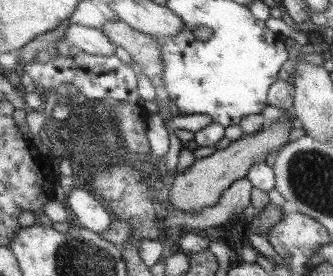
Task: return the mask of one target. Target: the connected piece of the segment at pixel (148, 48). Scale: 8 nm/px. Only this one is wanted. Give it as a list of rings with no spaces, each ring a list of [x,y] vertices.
[[[117,20],[106,21],[100,30],[114,46],[121,46],[130,56],[136,70],[144,73],[155,90],[152,99],[162,113],[162,118],[169,118],[167,92],[163,85],[163,60],[161,48],[155,37],[151,37],[130,28],[125,22]]]

